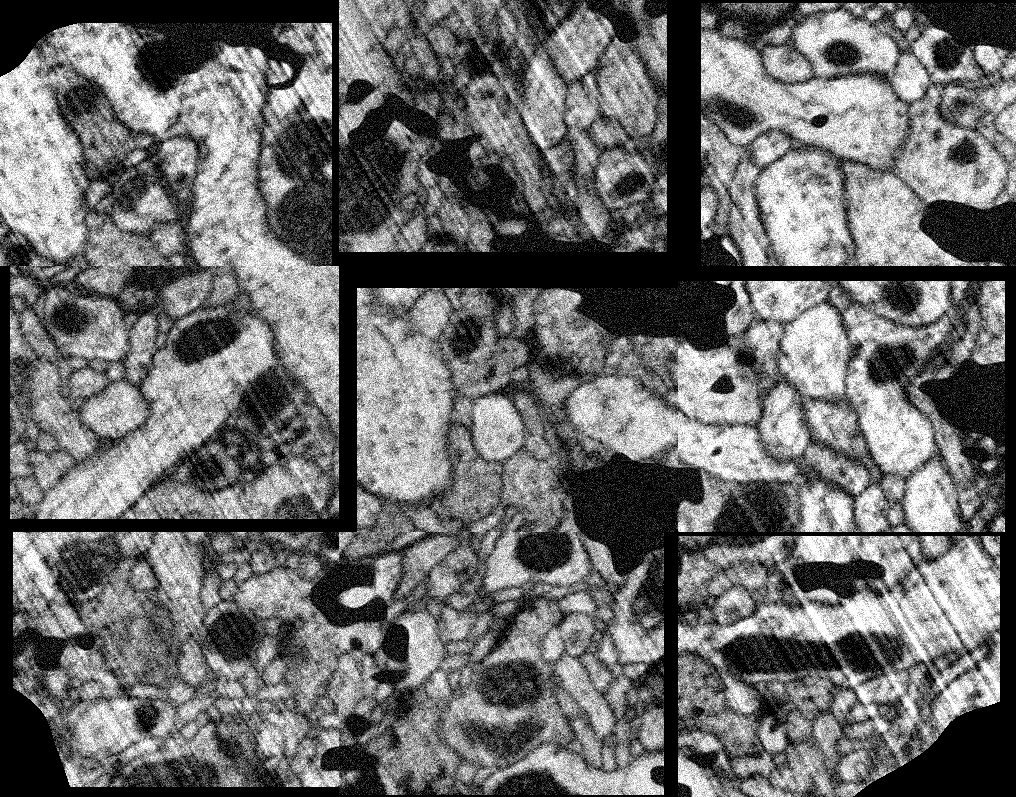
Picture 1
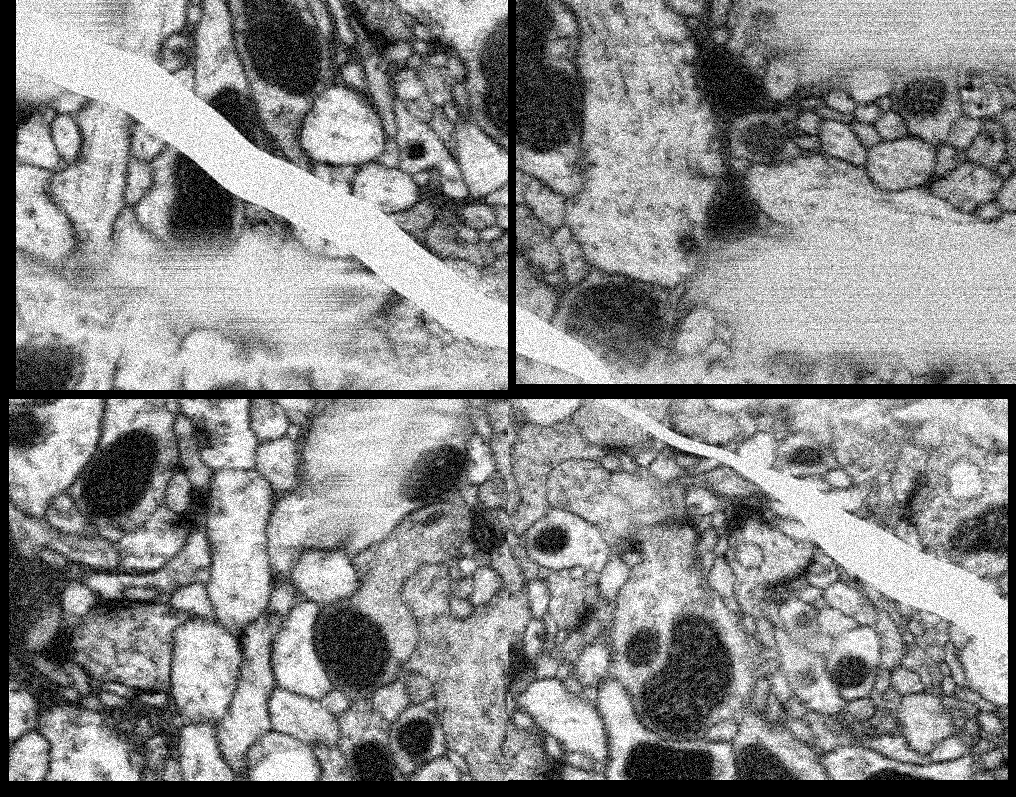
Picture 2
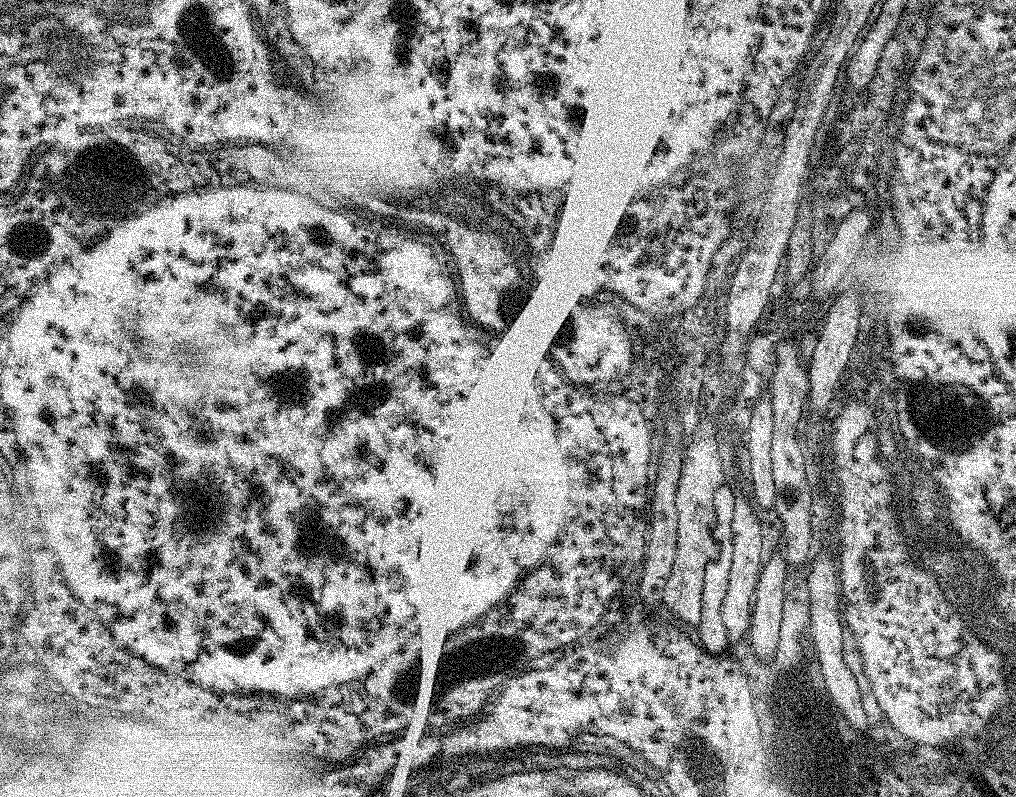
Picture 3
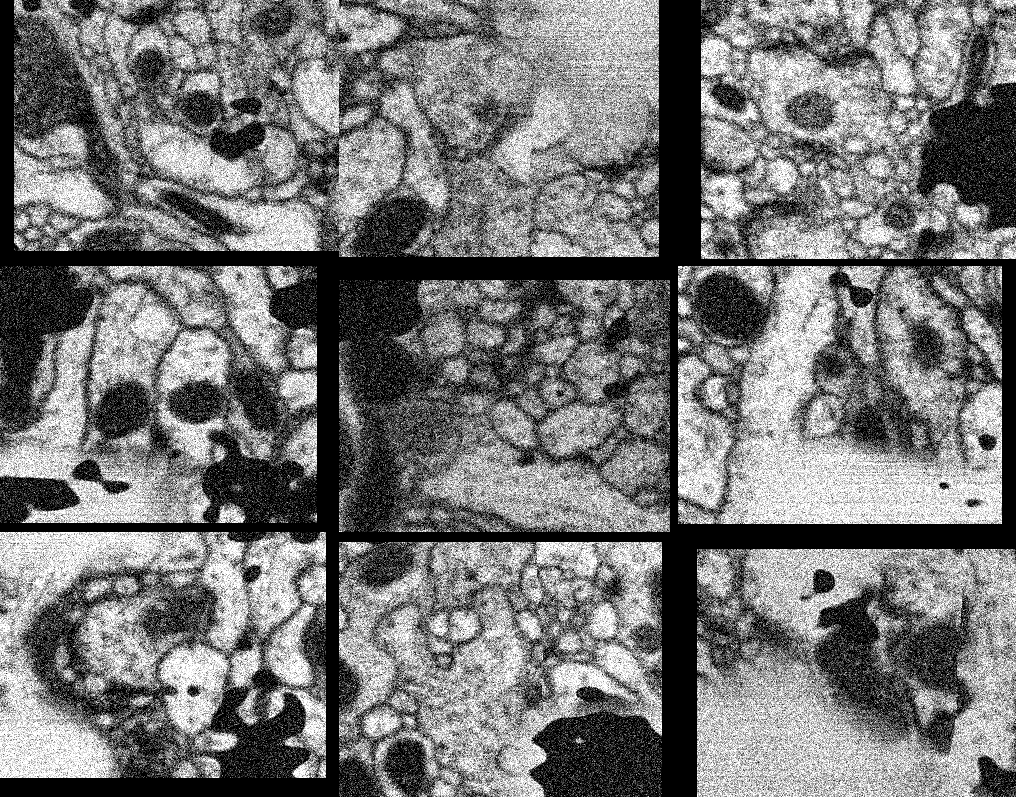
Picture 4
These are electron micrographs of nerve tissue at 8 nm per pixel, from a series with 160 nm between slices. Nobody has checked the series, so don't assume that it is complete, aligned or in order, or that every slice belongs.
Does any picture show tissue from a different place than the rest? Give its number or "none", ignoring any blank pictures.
3

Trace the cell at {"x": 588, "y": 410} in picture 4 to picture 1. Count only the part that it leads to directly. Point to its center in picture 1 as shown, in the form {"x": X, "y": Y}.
{"x": 121, "y": 409}

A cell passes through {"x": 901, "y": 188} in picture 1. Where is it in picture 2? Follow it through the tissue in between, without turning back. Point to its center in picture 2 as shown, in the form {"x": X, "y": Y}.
{"x": 126, "y": 480}

